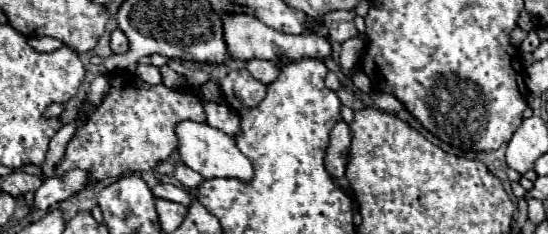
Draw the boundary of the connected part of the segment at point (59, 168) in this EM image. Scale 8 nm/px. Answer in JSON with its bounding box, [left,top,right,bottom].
[55,73,205,185]

